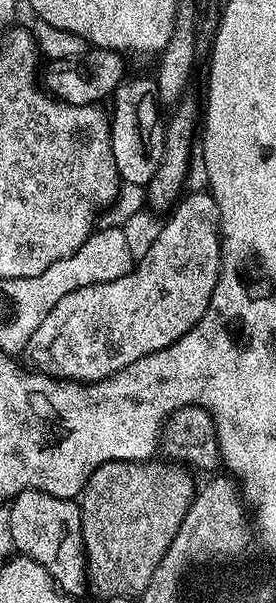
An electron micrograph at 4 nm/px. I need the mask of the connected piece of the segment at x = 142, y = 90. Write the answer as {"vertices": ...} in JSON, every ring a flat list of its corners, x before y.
{"vertices":[[148,76,148,78,130,78,127,77,122,81,119,86,113,92,112,103,114,102,114,107,109,107,108,117,110,120,110,147,112,148,112,160,116,160,116,168,118,169,118,177,123,183,136,184,142,187,146,187,149,181,152,180,152,176,155,175,156,170,160,167,161,157,164,156,165,150,165,125,164,125,164,113,162,114,163,107,160,105,158,98,158,86,153,77]]}

